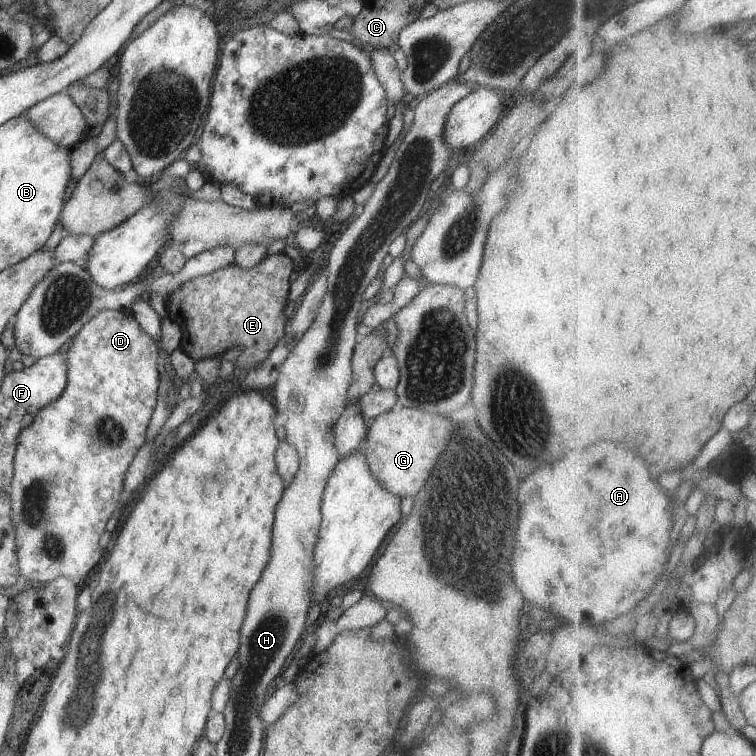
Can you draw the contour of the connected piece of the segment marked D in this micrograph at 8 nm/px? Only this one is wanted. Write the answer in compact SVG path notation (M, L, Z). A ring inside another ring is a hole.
M131 311L98 312L82 325L69 347L66 350L68 384L58 400L36 411L33 422L21 430L8 489L20 574L41 584L58 577L83 581L100 562L105 553L98 545L100 536L110 518L116 515L121 497L128 495L124 491L125 475L145 443L160 384L159 344L142 330Z

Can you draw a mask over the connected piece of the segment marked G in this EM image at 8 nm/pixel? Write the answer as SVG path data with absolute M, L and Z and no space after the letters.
M401 406L367 422L368 432L363 450L370 464L370 472L384 488L394 492L396 496L414 496L424 486L430 470L446 448L454 424L444 416L436 416L432 412L426 414L418 408Z

